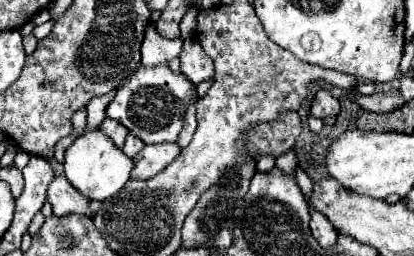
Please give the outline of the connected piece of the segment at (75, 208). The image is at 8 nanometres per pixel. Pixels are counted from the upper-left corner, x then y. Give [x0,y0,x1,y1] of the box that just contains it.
[48,177,92,217]

